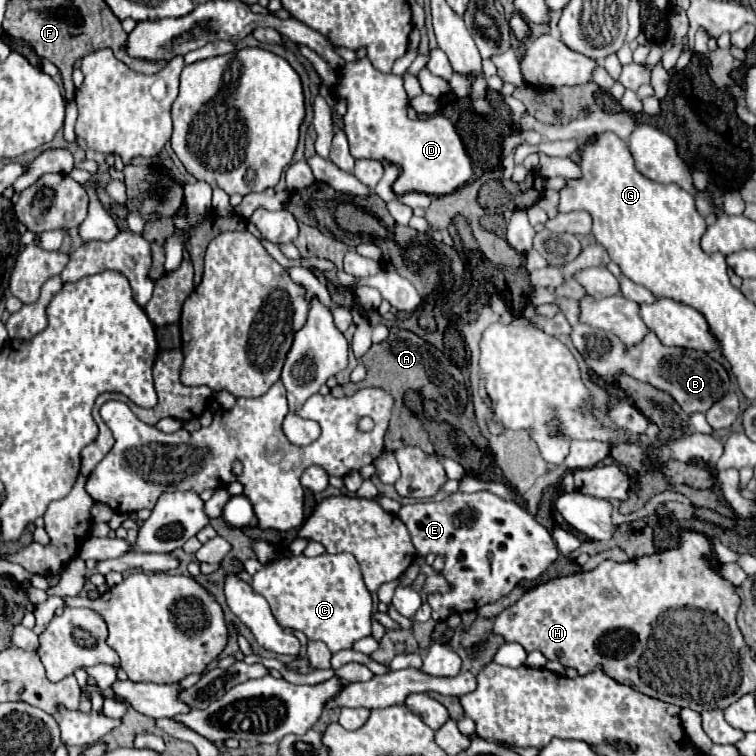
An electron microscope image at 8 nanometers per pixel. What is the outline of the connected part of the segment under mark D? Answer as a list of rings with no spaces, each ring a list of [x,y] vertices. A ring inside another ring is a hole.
[[[369,59],[351,61],[345,67],[337,69],[335,73],[337,73],[335,97],[347,103],[347,113],[343,115],[343,123],[345,123],[343,131],[347,135],[351,155],[355,159],[375,159],[375,161],[387,161],[387,163],[397,165],[401,169],[397,181],[393,183],[393,191],[397,195],[411,193],[411,191],[419,191],[427,195],[447,195],[471,179],[473,175],[471,159],[465,153],[465,147],[449,119],[445,119],[443,115],[433,115],[433,117],[411,121],[407,117],[407,95],[405,95],[403,81],[399,75],[393,75],[393,73],[385,75],[377,71],[369,63]]]

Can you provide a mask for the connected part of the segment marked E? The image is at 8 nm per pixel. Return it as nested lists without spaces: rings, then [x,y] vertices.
[[[477,491],[477,493],[453,493],[443,501],[427,501],[427,503],[413,503],[413,505],[401,505],[397,517],[407,525],[413,545],[417,549],[417,555],[445,555],[445,567],[443,575],[451,585],[451,591],[445,595],[429,595],[427,603],[433,609],[433,619],[443,621],[453,613],[463,611],[475,611],[487,603],[493,603],[501,599],[503,595],[509,595],[513,587],[521,581],[537,579],[559,555],[555,549],[555,541],[551,533],[539,525],[521,505],[515,501],[501,499],[489,491]]]

